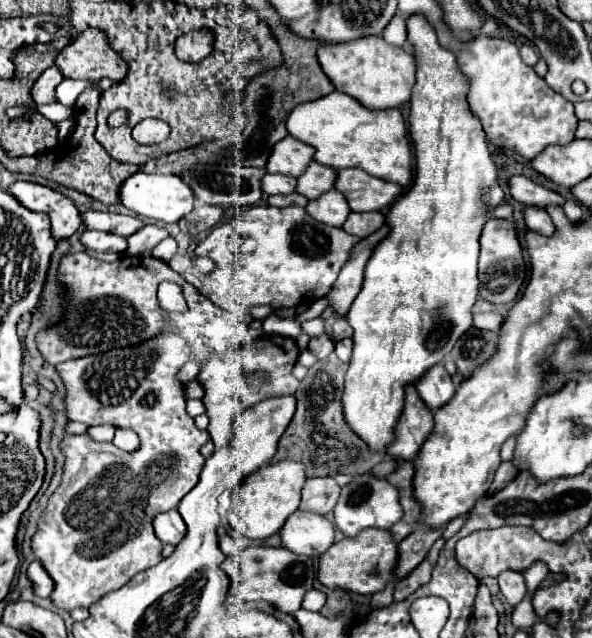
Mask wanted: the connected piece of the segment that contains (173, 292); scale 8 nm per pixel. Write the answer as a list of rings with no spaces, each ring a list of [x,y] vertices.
[[[170,281],[160,283],[158,289],[158,301],[164,311],[186,311],[186,299],[182,295],[182,287]]]

